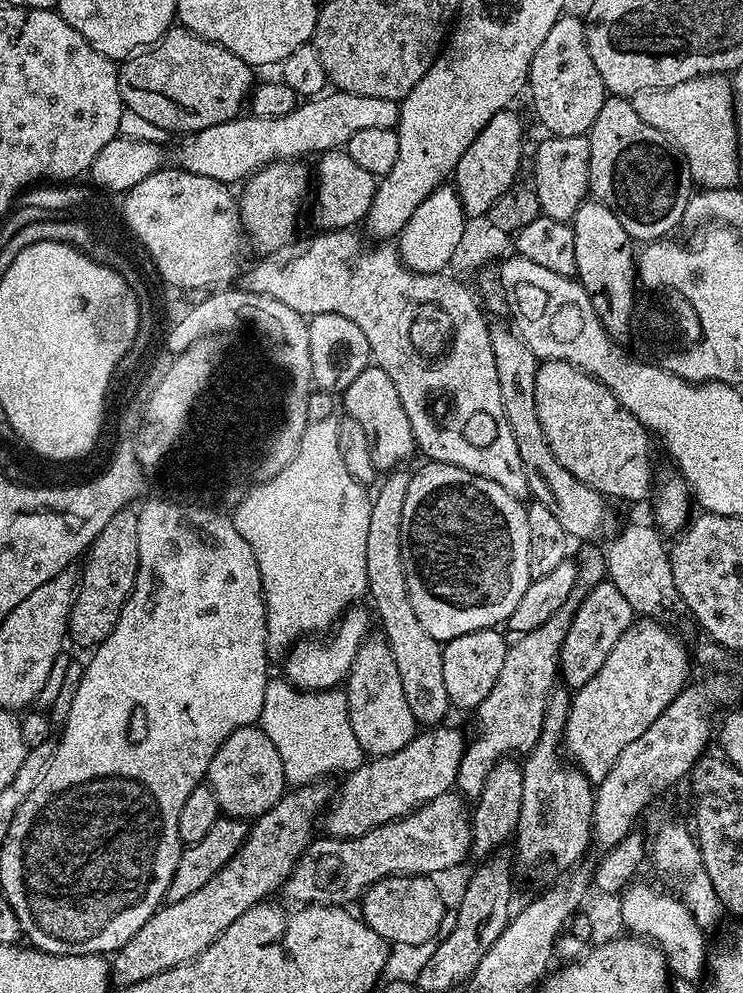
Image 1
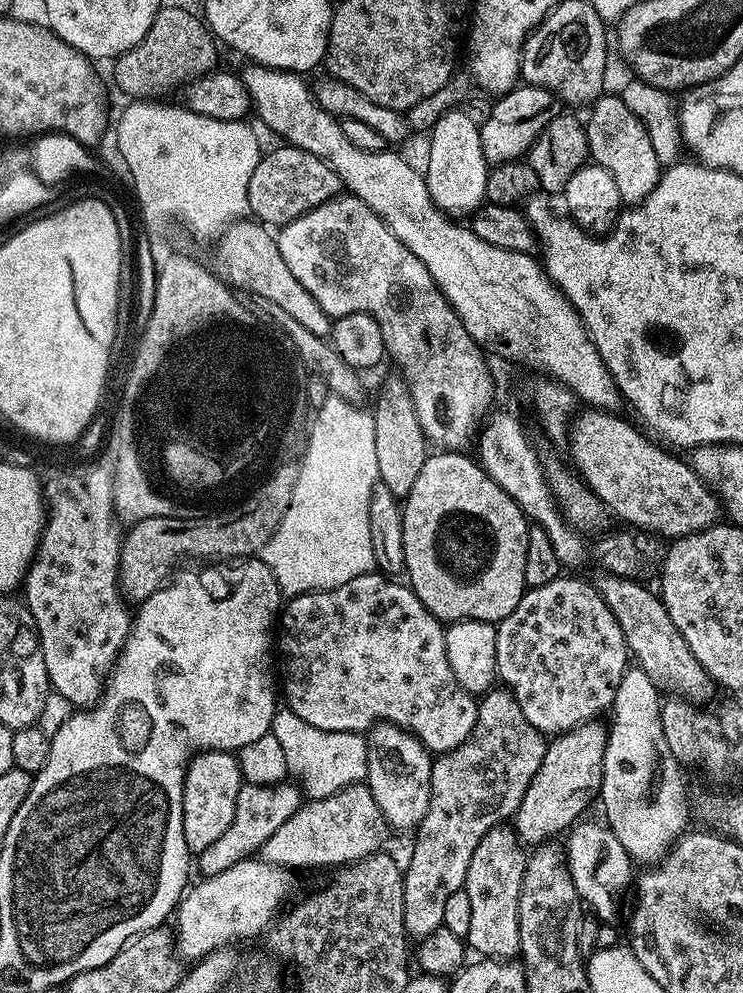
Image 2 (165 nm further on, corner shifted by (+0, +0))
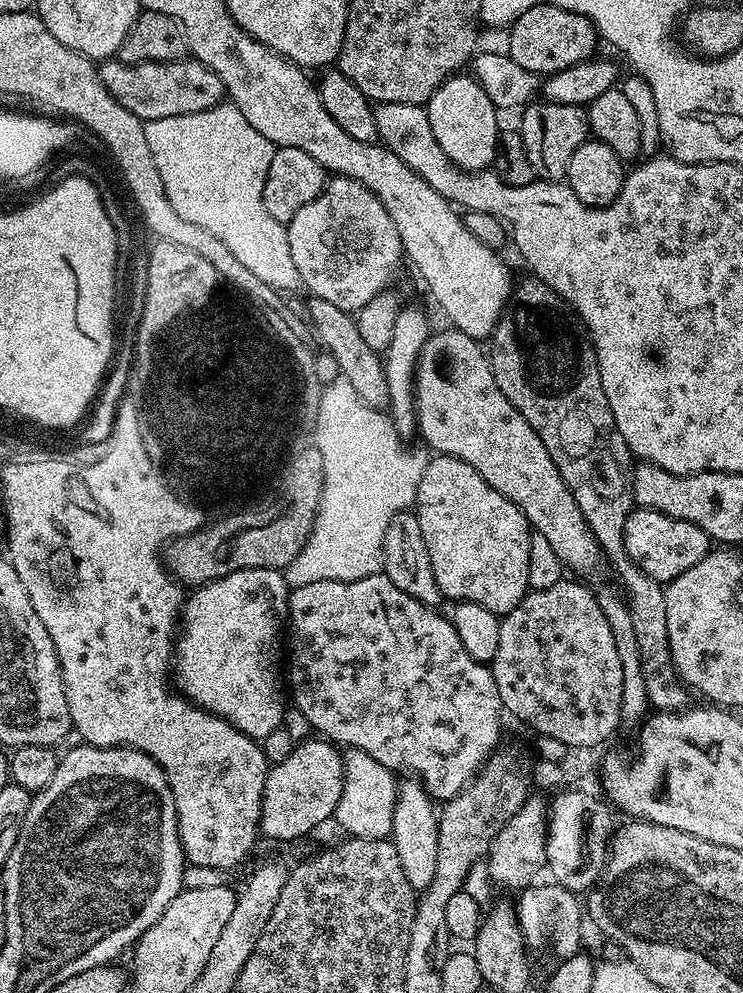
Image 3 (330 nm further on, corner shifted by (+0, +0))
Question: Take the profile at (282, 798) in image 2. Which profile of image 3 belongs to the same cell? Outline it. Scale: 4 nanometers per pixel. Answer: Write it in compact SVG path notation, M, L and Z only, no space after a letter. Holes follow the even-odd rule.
M304 738L297 743L296 748L283 762L271 765L268 777L264 783L264 793L260 803L260 832L272 840L296 840L307 832L324 824L337 815L340 800L344 798L344 778L346 775L346 760L341 749L327 738Z

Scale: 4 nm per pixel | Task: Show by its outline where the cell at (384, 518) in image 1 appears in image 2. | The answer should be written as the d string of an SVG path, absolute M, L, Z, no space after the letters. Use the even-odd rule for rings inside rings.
M393 374L384 380L380 393L376 396L376 410L371 413L374 422L374 454L378 454L379 480L386 482L386 490L395 498L403 498L414 490L414 482L418 478L422 466L427 462L430 455L430 445L424 438L424 431L418 422L418 414L414 410L412 395L408 390L403 376Z

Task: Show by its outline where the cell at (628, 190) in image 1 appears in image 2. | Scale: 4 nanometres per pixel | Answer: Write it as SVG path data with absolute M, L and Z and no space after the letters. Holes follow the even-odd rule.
M601 95L600 99L591 105L586 131L588 133L588 151L591 163L602 166L614 178L618 185L618 194L625 205L641 204L658 186L662 165L658 154L654 154L654 146L650 146L650 134L646 134L646 126L626 106L619 95Z

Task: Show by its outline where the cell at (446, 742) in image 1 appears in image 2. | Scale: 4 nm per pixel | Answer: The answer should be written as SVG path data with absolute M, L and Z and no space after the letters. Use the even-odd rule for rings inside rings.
M359 782L351 784L348 787L344 787L340 791L336 791L330 796L326 796L324 799L305 801L300 806L299 810L297 810L294 815L291 815L290 818L288 818L286 822L284 822L282 826L280 826L278 830L276 830L274 834L272 834L270 838L267 839L266 843L264 843L263 847L261 848L260 854L261 857L269 864L277 864L280 867L287 867L292 870L297 870L296 868L308 868L316 864L320 866L326 866L328 864L345 863L344 865L347 865L359 863L361 860L367 859L369 856L373 856L377 852L381 851L381 849L385 847L384 842L387 840L390 832L392 833L390 822L370 792L369 786L365 783Z

